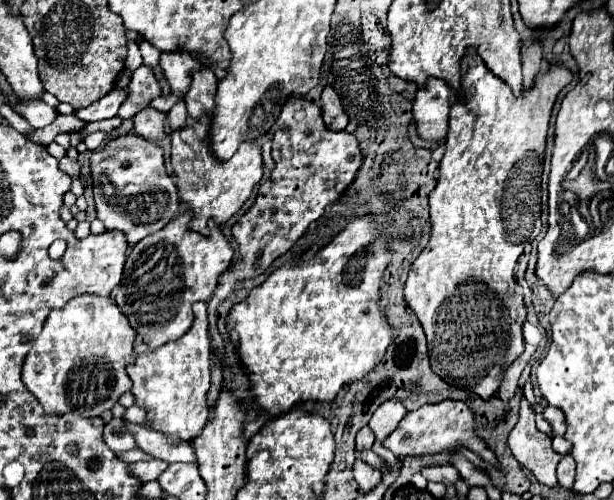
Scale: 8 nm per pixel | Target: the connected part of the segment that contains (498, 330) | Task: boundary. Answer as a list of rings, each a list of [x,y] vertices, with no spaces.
[[[467,51],[463,57],[463,101],[451,107],[449,133],[445,139],[445,155],[439,165],[437,187],[429,195],[431,207],[431,239],[409,271],[405,285],[405,303],[417,315],[429,347],[431,369],[449,385],[467,389],[481,399],[491,399],[503,379],[503,369],[523,353],[521,325],[527,317],[523,297],[515,293],[513,269],[523,253],[525,243],[533,241],[541,231],[541,173],[543,151],[549,117],[557,95],[571,83],[571,71],[565,67],[549,67],[547,75],[537,75],[531,91],[515,97],[503,81],[499,81],[475,55]]]

